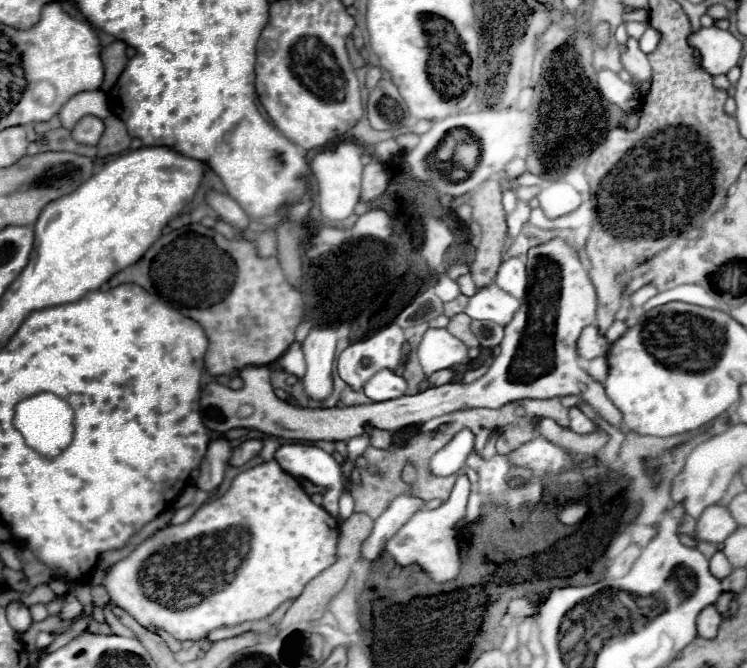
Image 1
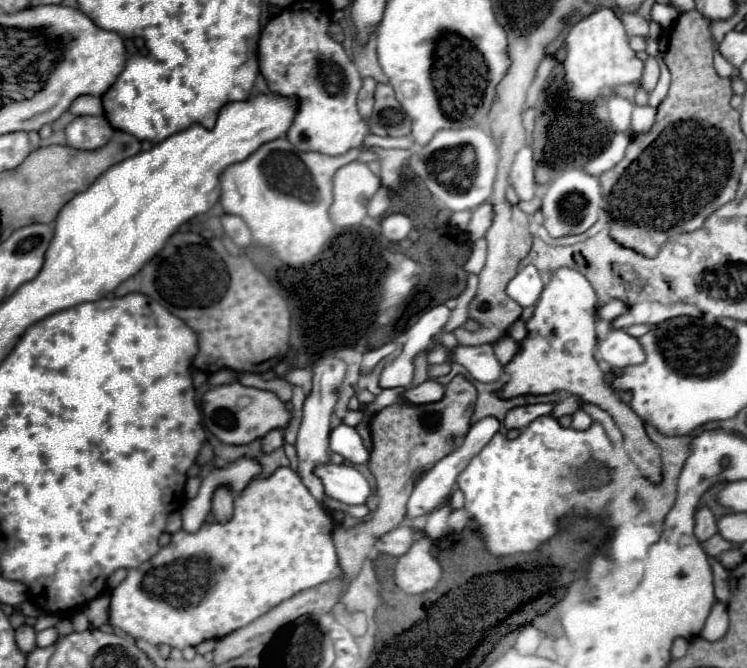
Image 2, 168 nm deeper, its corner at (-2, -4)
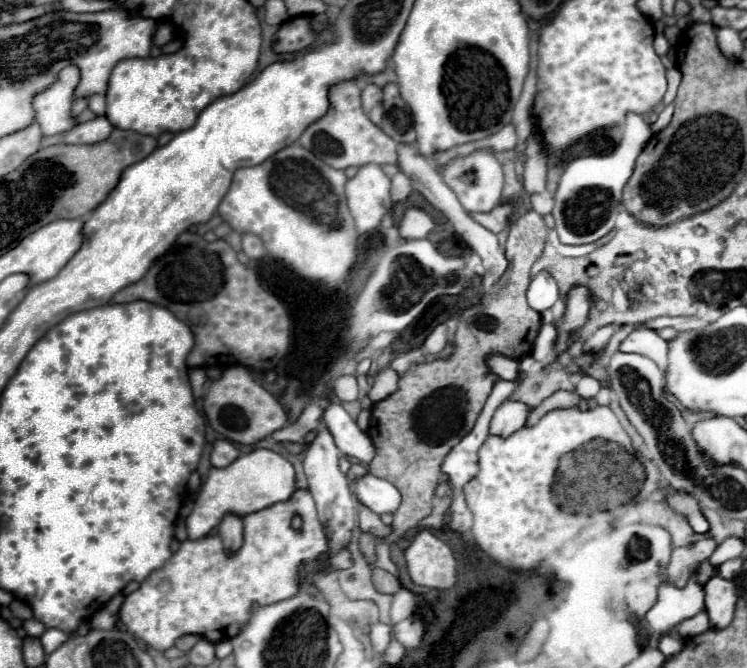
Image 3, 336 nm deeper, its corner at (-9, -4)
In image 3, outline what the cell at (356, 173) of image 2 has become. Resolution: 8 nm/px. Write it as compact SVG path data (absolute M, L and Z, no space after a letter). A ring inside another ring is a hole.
M373 163L363 165L355 177L345 183L347 205L359 233L373 231L381 223L381 217L391 211L389 185L391 179Z

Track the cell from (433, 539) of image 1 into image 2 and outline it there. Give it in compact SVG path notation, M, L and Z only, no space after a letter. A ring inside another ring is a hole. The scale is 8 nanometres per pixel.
M400 525L400 527L396 527L394 531L388 531L386 535L382 535L382 537L378 539L378 543L376 543L376 549L378 549L380 553L388 553L388 555L400 557L400 555L404 555L404 553L410 549L410 545L412 545L416 539L420 539L422 535L424 535L422 531L414 531L414 529L406 527L406 525Z

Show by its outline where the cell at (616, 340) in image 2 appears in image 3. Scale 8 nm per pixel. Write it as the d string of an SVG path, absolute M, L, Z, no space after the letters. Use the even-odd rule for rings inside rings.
M637 327L619 347L623 353L639 353L653 359L661 369L667 367L667 341L661 339L653 329Z

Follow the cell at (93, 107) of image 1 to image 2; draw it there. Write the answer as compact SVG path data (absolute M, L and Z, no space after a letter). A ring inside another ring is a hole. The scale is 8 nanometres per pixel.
M80 95L80 97L72 103L70 111L72 111L74 115L104 115L100 97L92 97L92 95Z

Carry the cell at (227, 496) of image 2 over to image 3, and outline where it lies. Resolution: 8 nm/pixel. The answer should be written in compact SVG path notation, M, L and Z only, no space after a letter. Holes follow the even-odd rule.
M225 515L223 521L219 523L219 537L225 543L227 551L235 551L243 543L243 521L239 515Z

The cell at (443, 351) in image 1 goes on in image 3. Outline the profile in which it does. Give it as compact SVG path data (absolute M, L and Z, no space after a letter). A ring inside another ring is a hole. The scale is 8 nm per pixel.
M489 355L487 357L487 367L489 367L489 373L497 375L499 379L507 379L507 381L513 381L517 379L519 375L519 365L515 359L509 359L505 355Z

